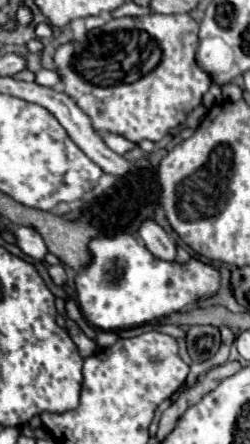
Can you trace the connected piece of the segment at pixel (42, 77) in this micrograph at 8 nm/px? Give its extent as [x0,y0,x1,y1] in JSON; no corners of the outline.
[35,69,61,87]

